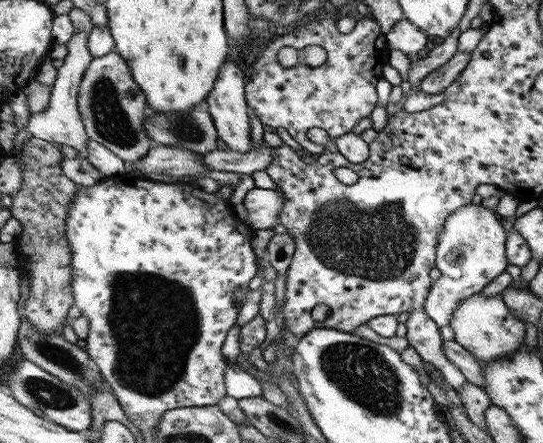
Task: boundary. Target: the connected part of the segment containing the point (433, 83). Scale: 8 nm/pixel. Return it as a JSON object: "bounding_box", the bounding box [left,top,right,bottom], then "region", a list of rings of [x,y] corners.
{"bounding_box":[420,49,471,95],"region":[[[459,49],[446,64],[437,68],[436,71],[427,74],[421,80],[420,91],[428,95],[438,95],[444,92],[471,61],[471,53],[470,51],[462,51]]]}

